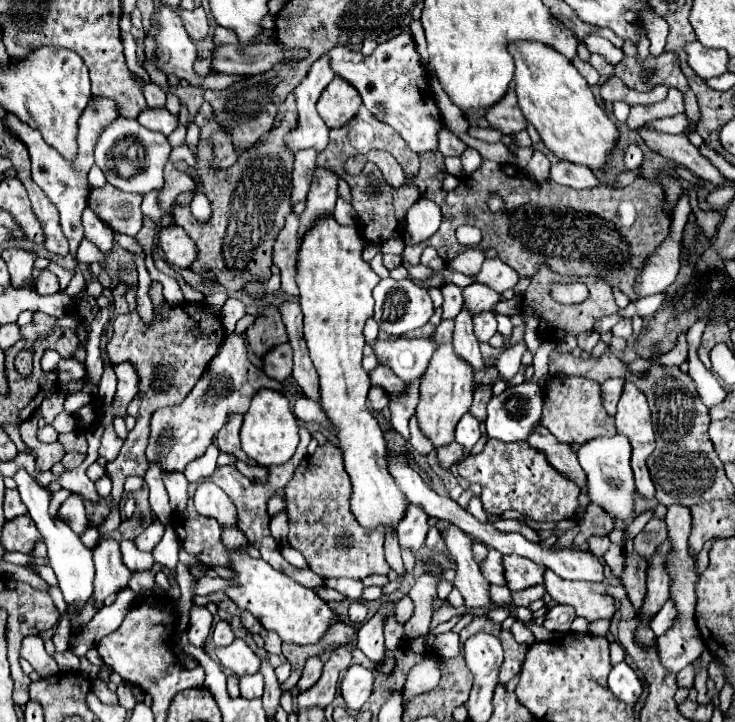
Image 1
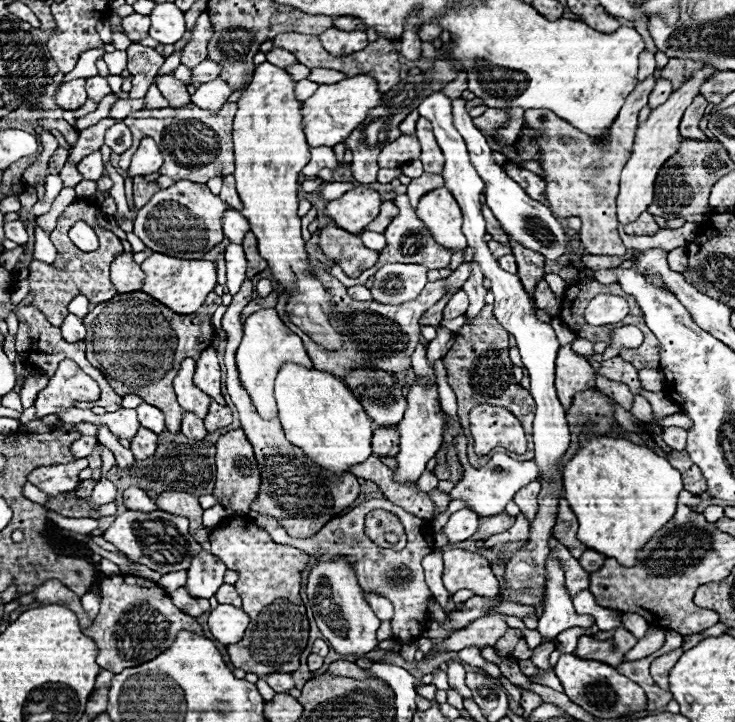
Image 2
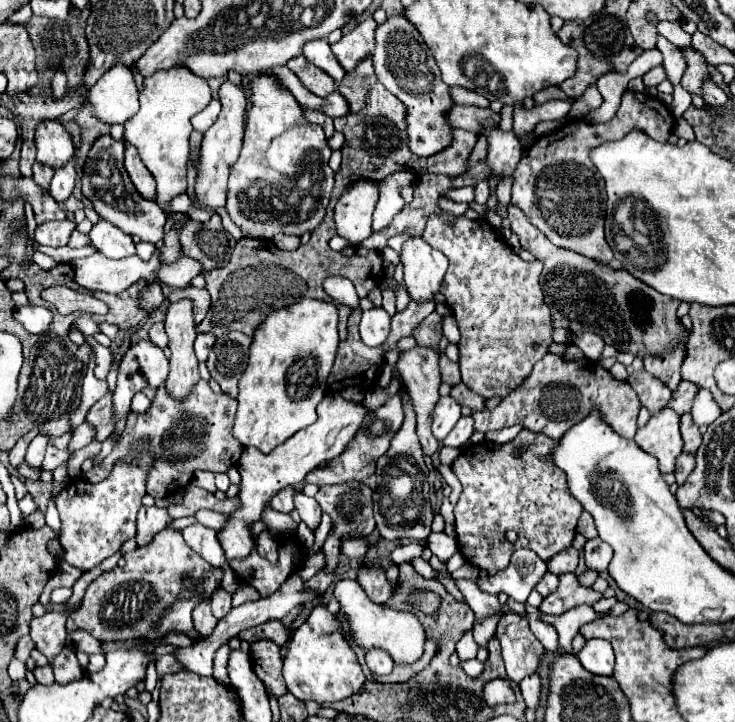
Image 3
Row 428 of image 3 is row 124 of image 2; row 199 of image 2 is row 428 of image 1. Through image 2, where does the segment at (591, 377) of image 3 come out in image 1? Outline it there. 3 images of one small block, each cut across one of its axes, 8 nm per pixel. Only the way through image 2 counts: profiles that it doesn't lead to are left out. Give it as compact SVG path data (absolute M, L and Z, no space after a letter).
M556 374L548 380L542 396L544 396L542 398L544 406L542 406L540 424L548 428L560 442L580 446L598 436L616 436L614 418L608 416L608 412L602 406L602 394L598 382L582 376Z

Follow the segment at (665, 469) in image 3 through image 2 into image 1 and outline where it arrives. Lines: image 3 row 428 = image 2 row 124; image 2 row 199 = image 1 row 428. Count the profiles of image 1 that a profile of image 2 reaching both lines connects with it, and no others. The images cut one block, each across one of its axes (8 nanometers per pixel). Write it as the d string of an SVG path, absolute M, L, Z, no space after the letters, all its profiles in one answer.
M630 380L626 382L626 388L622 392L622 398L618 402L618 412L616 412L616 428L618 434L628 436L630 444L632 444L632 470L634 470L634 478L636 478L636 492L644 498L652 498L654 496L654 484L646 466L648 456L654 452L654 428L652 428L652 416L650 416L650 408L648 408L648 400L644 396L644 392L640 388L636 388L636 384L632 384Z

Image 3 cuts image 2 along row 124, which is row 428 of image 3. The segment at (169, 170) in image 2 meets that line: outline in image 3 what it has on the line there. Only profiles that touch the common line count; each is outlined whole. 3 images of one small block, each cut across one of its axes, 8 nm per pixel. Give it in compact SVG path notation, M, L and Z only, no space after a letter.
M200 380L186 400L176 400L166 386L162 384L156 390L154 402L144 414L130 412L124 436L112 454L84 474L84 480L90 484L102 482L110 476L114 464L124 460L130 454L132 446L148 444L150 450L156 452L156 464L150 468L146 478L146 492L152 498L166 498L174 490L184 488L196 470L210 472L228 472L230 466L236 466L244 446L232 436L232 424L236 414L236 398L228 394L214 394L208 382Z

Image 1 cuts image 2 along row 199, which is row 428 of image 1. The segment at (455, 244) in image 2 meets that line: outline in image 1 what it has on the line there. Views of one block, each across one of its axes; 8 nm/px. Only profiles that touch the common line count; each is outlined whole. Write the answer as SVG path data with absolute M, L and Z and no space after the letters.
M442 320L436 326L436 332L432 334L432 340L436 342L436 352L432 354L426 372L420 376L420 402L416 408L416 418L420 430L432 440L436 448L454 440L454 426L458 424L460 416L468 412L474 392L474 368L454 352L452 332L452 320Z

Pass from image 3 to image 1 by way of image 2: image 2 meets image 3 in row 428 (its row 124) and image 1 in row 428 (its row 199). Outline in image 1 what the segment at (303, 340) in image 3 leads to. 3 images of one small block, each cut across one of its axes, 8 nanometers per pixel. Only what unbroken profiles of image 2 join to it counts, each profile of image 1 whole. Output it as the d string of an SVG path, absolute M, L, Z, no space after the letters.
M268 388L260 390L252 398L252 404L244 414L240 440L242 440L242 450L260 466L284 464L286 460L290 460L298 446L298 424L296 424L296 416L290 410L288 398L276 390L268 390Z

